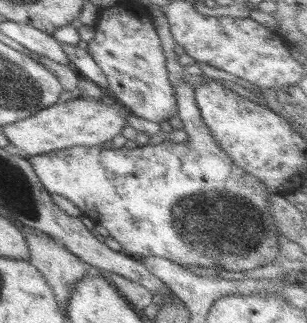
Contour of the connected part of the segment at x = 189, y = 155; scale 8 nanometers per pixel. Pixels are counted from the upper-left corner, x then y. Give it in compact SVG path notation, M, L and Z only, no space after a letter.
M180 78L177 85L174 86L174 98L176 99L176 116L181 120L183 130L187 134L187 144L174 144L170 140L168 142L160 142L159 144L143 144L133 149L125 149L124 147L117 149L103 149L99 147L89 148L69 148L60 149L59 151L44 153L43 155L29 156L26 159L39 183L43 189L51 196L63 197L67 199L71 205L80 209L80 212L87 216L97 225L101 225L107 230L107 235L114 239L120 245L120 252L123 255L140 259L147 256L160 257L175 262L177 265L186 266L192 265L203 271L229 270L246 272L253 268L267 265L276 259L276 251L278 250L278 233L275 229L274 221L269 213L269 194L263 187L263 184L255 179L252 175L241 171L237 165L233 165L231 160L219 149L219 146L213 141L210 136L207 126L200 118L200 113L197 104L194 100L194 89Z

